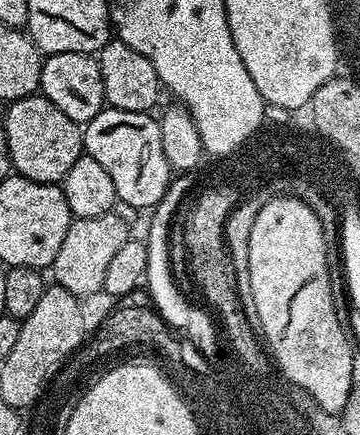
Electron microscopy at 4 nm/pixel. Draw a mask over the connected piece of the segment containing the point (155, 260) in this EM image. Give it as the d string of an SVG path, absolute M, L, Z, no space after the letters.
M174 179L169 185L169 189L163 194L163 198L157 207L152 209L149 220L149 233L143 236L147 246L147 285L148 294L156 308L158 315L165 320L165 323L173 330L176 330L186 337L190 336L191 330L205 328L205 323L211 319L210 313L204 307L196 308L183 293L177 289L177 284L173 281L173 268L169 265L169 227L173 224L173 215L177 212L177 207L181 204L181 199L190 191L191 184L181 184Z

